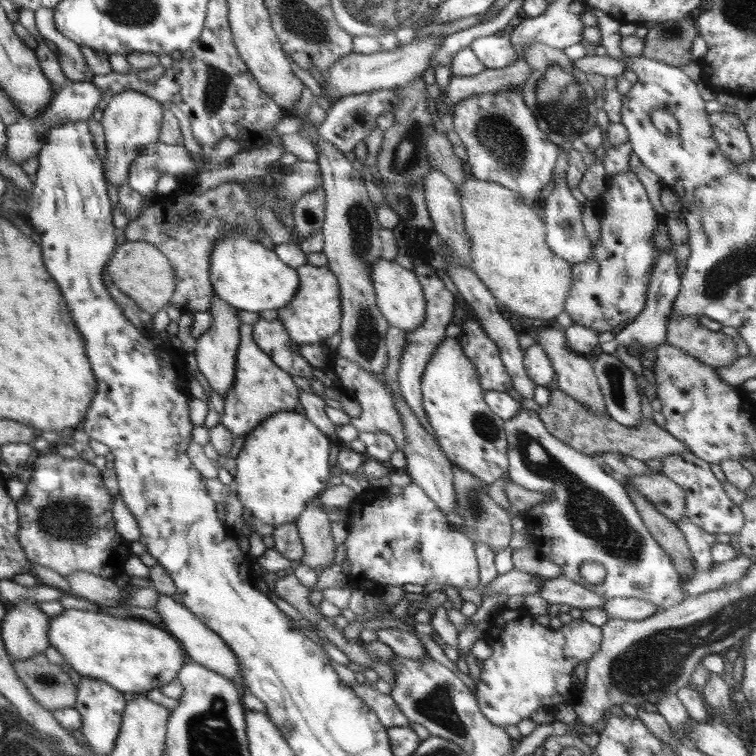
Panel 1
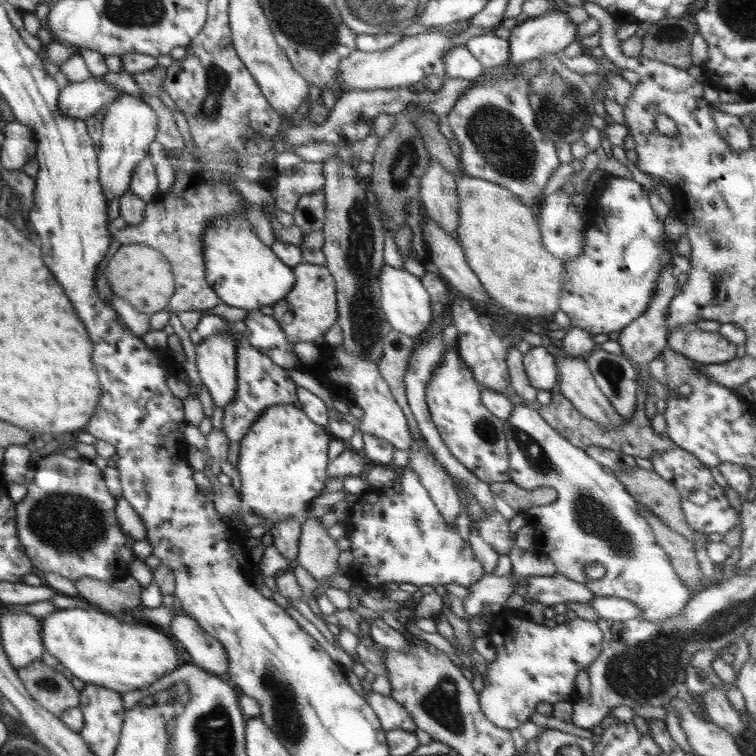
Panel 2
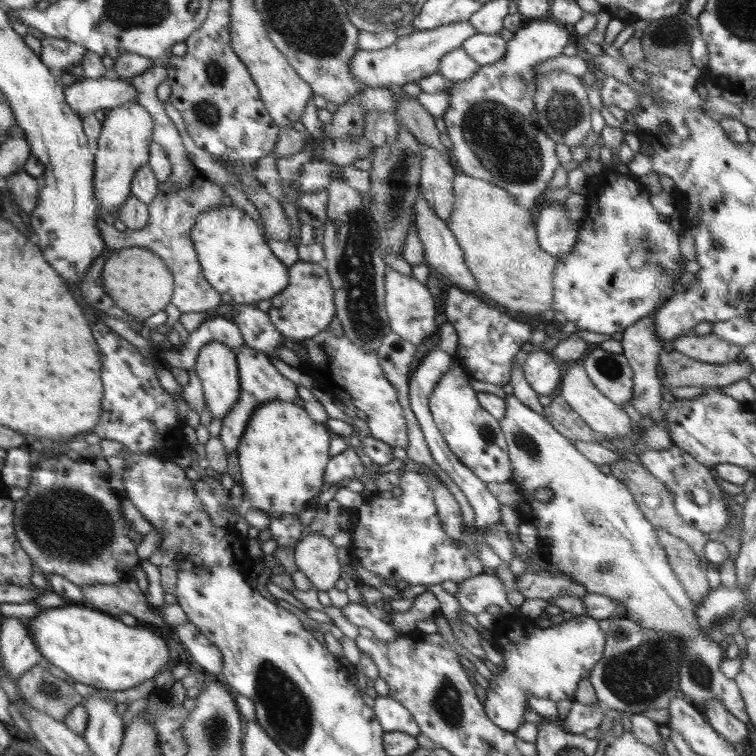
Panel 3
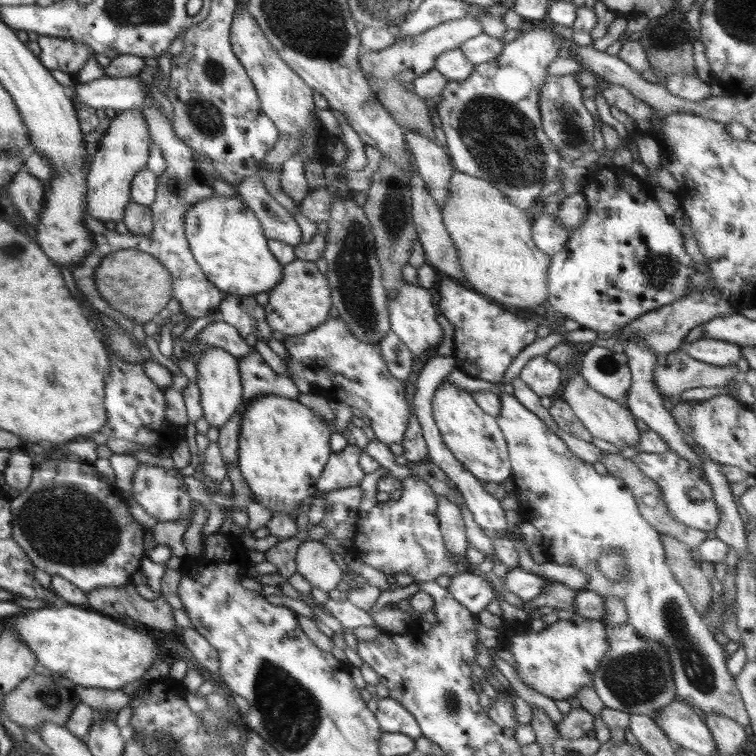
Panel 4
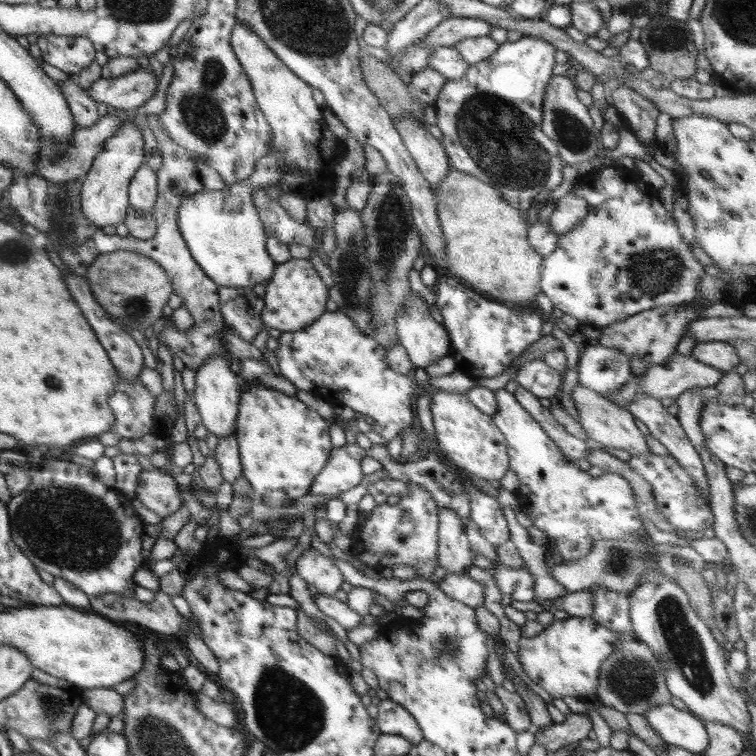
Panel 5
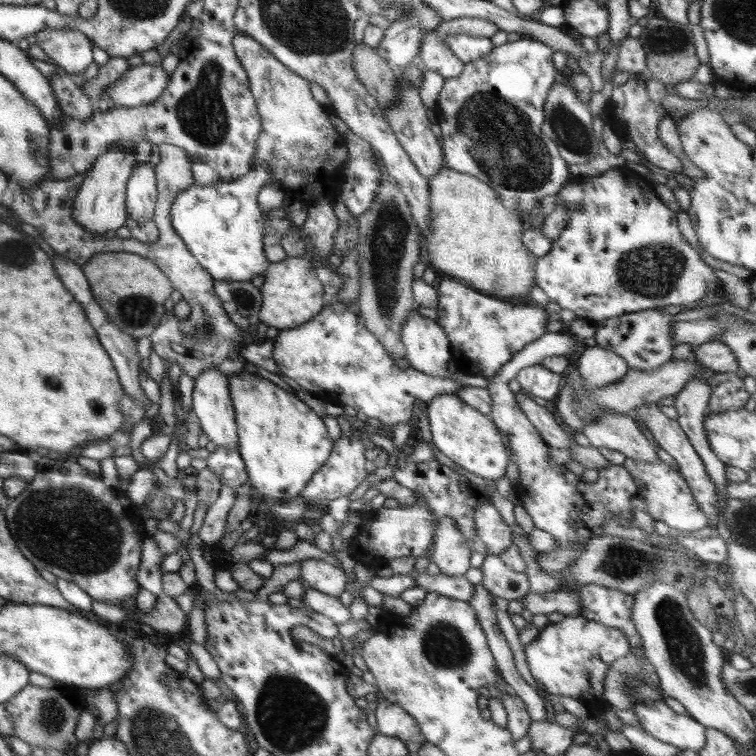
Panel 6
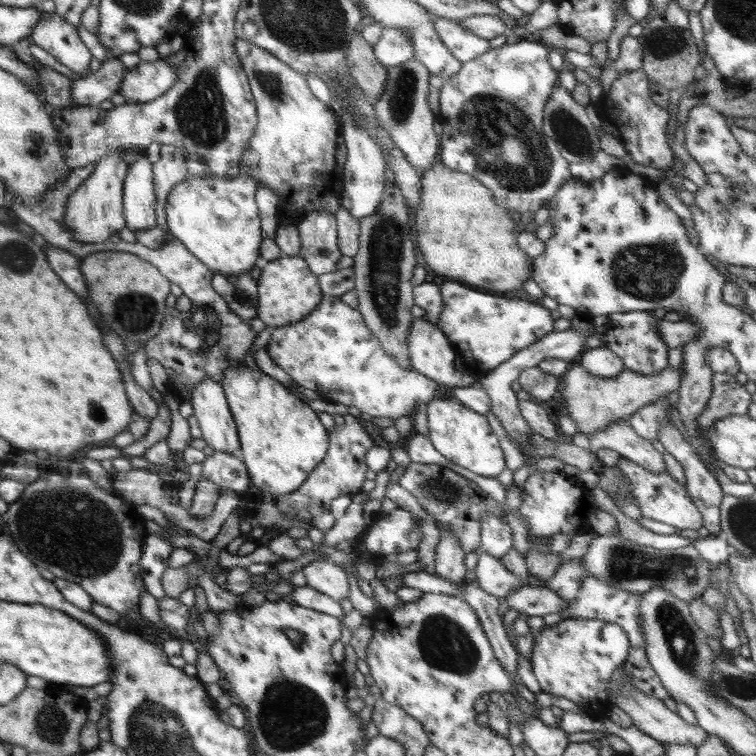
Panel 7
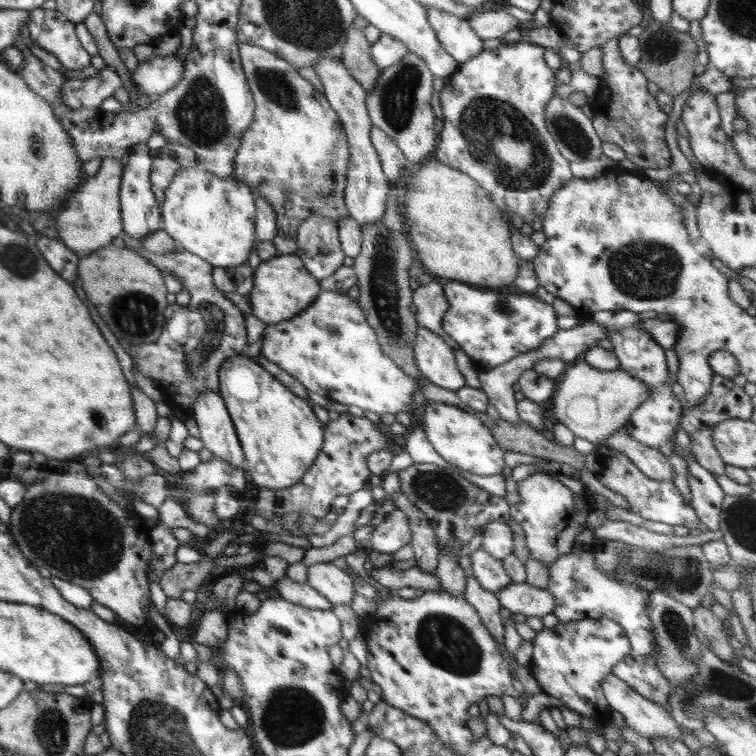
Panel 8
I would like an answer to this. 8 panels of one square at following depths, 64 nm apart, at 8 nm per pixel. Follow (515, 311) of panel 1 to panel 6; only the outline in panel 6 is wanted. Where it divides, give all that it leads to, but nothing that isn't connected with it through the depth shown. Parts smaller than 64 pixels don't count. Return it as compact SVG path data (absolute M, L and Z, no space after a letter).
M445 167L432 179L428 179L430 189L430 228L432 232L424 236L432 268L456 278L477 291L501 298L524 298L536 285L536 260L522 243L522 234L527 228L524 217L508 209L498 199L496 191L478 178Z

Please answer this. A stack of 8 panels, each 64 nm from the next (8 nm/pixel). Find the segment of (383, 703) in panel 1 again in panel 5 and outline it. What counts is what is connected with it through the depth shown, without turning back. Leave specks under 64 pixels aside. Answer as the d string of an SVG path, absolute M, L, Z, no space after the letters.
M387 698L378 704L377 725L381 733L400 735L416 746L422 739L421 729L416 719L402 705Z

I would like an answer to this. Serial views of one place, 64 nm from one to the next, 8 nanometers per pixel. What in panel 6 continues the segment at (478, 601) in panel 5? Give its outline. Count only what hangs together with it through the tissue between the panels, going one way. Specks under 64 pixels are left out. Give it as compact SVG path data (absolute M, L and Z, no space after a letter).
M428 573L413 574L418 588L422 588L427 592L442 594L458 600L469 603L470 599L475 596L475 584L468 582L465 576L429 576Z

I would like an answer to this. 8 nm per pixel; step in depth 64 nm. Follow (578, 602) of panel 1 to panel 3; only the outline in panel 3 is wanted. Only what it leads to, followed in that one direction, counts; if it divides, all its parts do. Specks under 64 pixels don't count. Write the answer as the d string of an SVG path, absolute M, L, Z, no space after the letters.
M526 571L516 577L516 591L522 593L525 599L554 600L563 595L576 596L582 600L588 590L564 576L549 576L546 573L534 573Z

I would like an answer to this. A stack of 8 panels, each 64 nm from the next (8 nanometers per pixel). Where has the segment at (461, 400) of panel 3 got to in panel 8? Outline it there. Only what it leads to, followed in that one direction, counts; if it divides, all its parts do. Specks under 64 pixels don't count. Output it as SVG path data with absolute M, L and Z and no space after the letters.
M428 400L424 408L424 430L430 444L451 466L478 475L501 474L505 467L504 451L490 429L477 415L457 406Z

